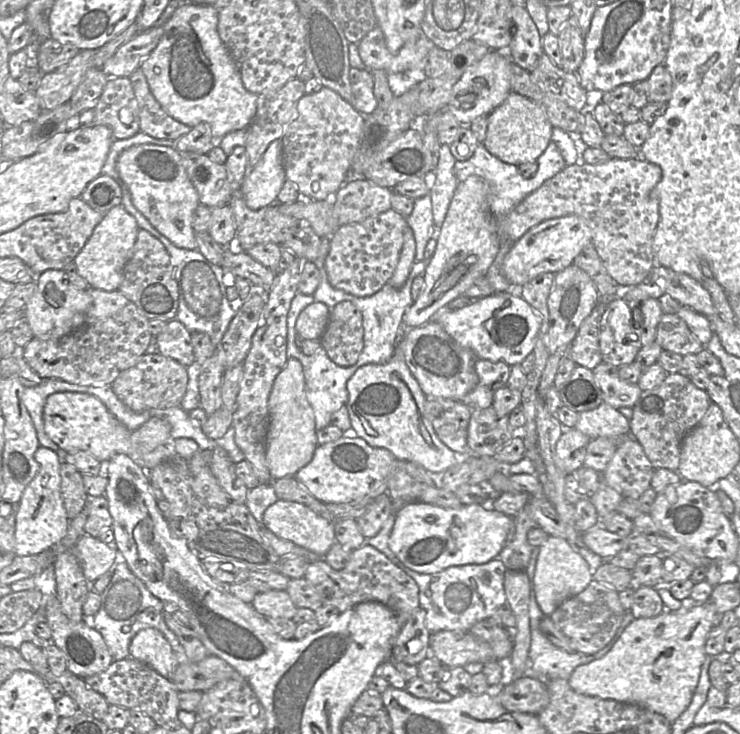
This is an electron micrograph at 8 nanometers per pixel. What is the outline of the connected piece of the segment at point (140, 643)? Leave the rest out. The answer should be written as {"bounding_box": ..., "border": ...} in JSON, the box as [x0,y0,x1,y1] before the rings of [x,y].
{"bounding_box":[129,628,180,680],"border":[[[155,628],[140,630],[130,642],[129,653],[129,658],[145,663],[169,680],[180,663],[167,639]]]}

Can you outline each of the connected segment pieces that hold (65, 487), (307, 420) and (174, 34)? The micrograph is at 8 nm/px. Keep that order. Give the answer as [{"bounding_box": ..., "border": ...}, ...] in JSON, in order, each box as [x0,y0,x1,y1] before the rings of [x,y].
[{"bounding_box":[60,462,87,520],"border":[[[62,462],[60,467],[61,495],[69,520],[76,518],[87,503],[83,474],[71,464]]]},{"bounding_box":[266,358,317,480],"border":[[[288,358],[285,367],[277,375],[268,400],[269,425],[266,436],[266,463],[272,480],[295,476],[313,458],[317,443],[315,416],[305,392],[303,367],[299,360]]]},{"bounding_box":[140,1,257,140],"border":[[[189,1],[180,4],[173,12],[171,17],[164,23],[163,25],[164,33],[160,41],[158,42],[156,47],[149,53],[149,55],[143,59],[143,61],[140,64],[140,68],[143,70],[147,78],[153,96],[161,105],[161,107],[164,109],[164,111],[175,120],[191,128],[200,123],[208,124],[211,129],[212,136],[216,140],[222,139],[226,134],[230,132],[241,129],[247,129],[247,127],[252,122],[257,109],[257,95],[248,91],[244,87],[242,83],[239,67],[235,62],[234,58],[232,57],[230,51],[228,50],[224,42],[221,40],[220,35],[218,33],[218,21],[219,21],[218,11],[213,5],[196,4]]]}]

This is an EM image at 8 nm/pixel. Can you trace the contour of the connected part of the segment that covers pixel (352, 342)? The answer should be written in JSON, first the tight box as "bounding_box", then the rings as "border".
{"bounding_box":[319,301,364,367],"border":[[[349,301],[335,305],[319,341],[335,364],[341,367],[354,365],[364,347],[361,311]]]}

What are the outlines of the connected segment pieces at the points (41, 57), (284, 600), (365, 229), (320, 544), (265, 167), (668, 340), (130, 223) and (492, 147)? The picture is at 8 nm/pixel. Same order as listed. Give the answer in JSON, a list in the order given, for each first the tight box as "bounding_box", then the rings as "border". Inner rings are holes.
[{"bounding_box":[36,37,79,73],"border":[[[50,37],[39,45],[36,65],[42,73],[50,73],[65,67],[79,51],[73,44],[61,43]]]},{"bounding_box":[251,590,297,619],"border":[[[286,590],[258,592],[251,606],[264,617],[292,619],[297,607]]]},{"bounding_box":[325,208,407,297],"border":[[[393,208],[364,221],[339,227],[330,237],[330,248],[325,261],[332,287],[357,297],[377,293],[395,272],[407,227],[407,219]]]},{"bounding_box":[263,499,336,557],"border":[[[279,499],[270,505],[264,513],[263,526],[321,557],[336,541],[333,523],[298,502]]]},{"bounding_box":[240,140,286,210],"border":[[[274,140],[258,163],[250,168],[240,184],[246,205],[258,210],[277,202],[277,196],[286,181],[283,163],[283,143]]]},{"bounding_box":[656,313,705,355],"border":[[[664,313],[660,319],[656,343],[664,350],[681,354],[697,355],[705,346],[695,337],[687,323],[677,314]]]},{"bounding_box":[73,205,138,292],"border":[[[121,205],[113,207],[104,215],[73,260],[78,274],[87,281],[89,287],[110,292],[119,288],[124,266],[133,253],[138,230],[136,219]]]},{"bounding_box":[484,91,553,167],"border":[[[511,91],[506,100],[488,115],[484,146],[501,161],[518,167],[539,158],[551,142],[552,129],[553,126],[540,105]]]}]

